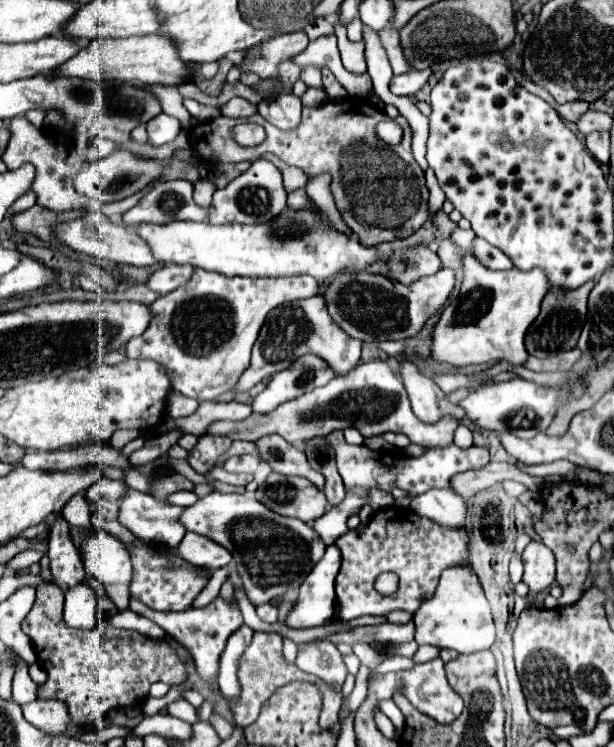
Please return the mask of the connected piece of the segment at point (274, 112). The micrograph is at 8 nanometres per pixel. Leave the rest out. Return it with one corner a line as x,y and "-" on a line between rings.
294,94
266,98
258,104
258,114
280,130
294,130
300,124
302,102

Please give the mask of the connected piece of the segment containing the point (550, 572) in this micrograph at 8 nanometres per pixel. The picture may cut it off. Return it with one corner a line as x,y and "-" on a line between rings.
530,542
522,552
522,562
524,562
522,580
530,588
528,602
532,604
534,598
554,582
554,574
556,574
554,554
542,542

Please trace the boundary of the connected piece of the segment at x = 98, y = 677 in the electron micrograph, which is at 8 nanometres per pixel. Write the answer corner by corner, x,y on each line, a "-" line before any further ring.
42,584
36,588
36,602
28,616
22,622
22,630
26,636
30,636
34,650
38,654
38,664
42,670
46,670
48,680
38,690
38,698
58,698
62,702
68,702
68,710
72,714
72,722
78,726
88,726
88,720
94,722
98,718
104,718
110,710
118,708
134,708
136,698
146,700
150,686
156,682
164,682
168,686
184,682
184,662
176,652
176,646
172,646
168,640
152,640
144,634
138,634
134,630
120,630
114,626
94,626
92,630
80,630
70,628
64,622
62,616
64,606
64,594
54,584

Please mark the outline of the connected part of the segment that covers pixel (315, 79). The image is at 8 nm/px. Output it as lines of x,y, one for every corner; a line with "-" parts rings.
304,66
304,68
302,68
302,74
300,74
300,80
302,80
306,86
322,88
322,76
320,76
320,70
318,70
316,66

